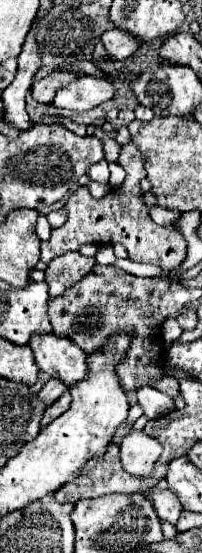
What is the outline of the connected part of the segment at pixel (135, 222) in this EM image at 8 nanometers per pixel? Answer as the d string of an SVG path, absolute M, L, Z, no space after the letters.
M128 142L120 150L118 164L126 170L126 180L122 186L114 188L104 198L96 200L86 186L80 186L66 202L66 222L64 226L52 230L52 236L48 242L40 244L42 262L50 262L52 258L78 250L82 244L110 244L118 242L126 246L128 258L132 262L148 262L156 264L164 270L174 270L180 266L180 262L186 258L186 238L182 232L174 226L160 226L150 218L150 206L144 200L144 192L140 190L140 180L146 178L144 170L144 156L134 146L134 142Z

